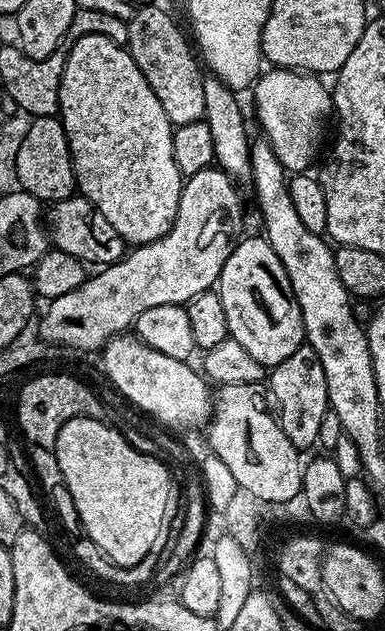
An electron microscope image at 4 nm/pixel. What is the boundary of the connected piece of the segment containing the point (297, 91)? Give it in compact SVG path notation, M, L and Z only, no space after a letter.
M268 68L261 73L254 83L256 90L256 118L264 129L263 137L272 145L274 156L282 164L285 172L304 172L316 158L320 145L324 142L324 129L328 126L328 117L333 117L332 96L329 87L323 86L321 79L311 72Z

